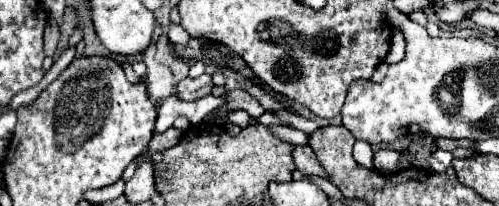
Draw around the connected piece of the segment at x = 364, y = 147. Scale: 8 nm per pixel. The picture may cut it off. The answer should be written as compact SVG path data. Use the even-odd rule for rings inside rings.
M356 140L353 146L353 157L359 165L375 168L375 164L373 164L373 152L371 152L371 146L367 142Z

